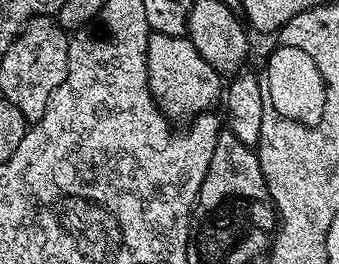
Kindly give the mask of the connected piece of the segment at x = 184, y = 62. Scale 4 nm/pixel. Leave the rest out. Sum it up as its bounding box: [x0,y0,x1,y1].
[148,33,222,119]

